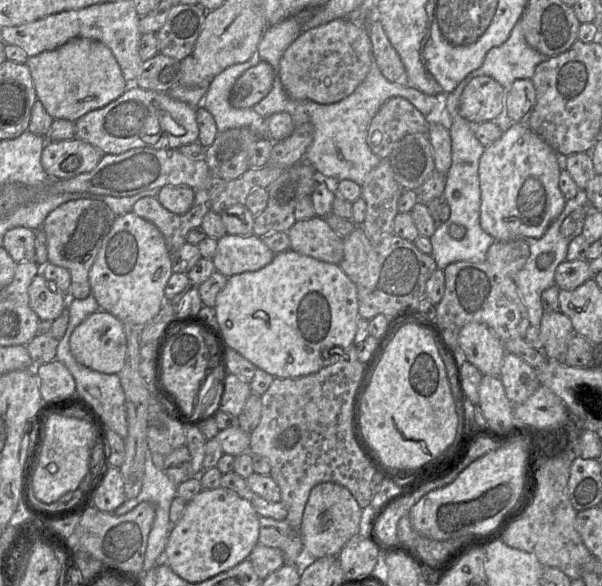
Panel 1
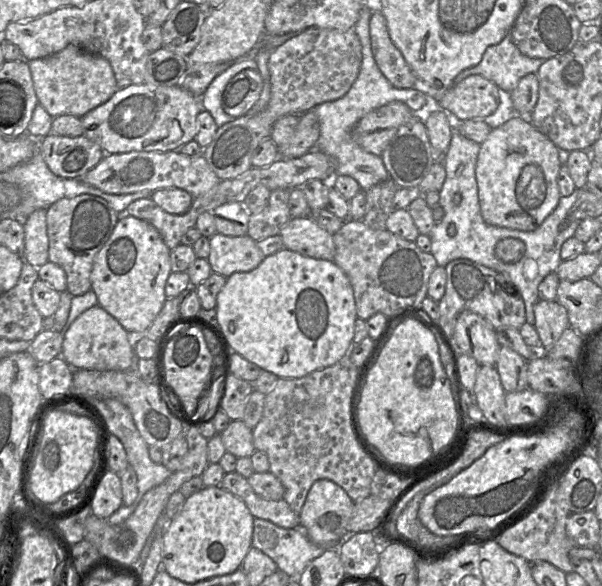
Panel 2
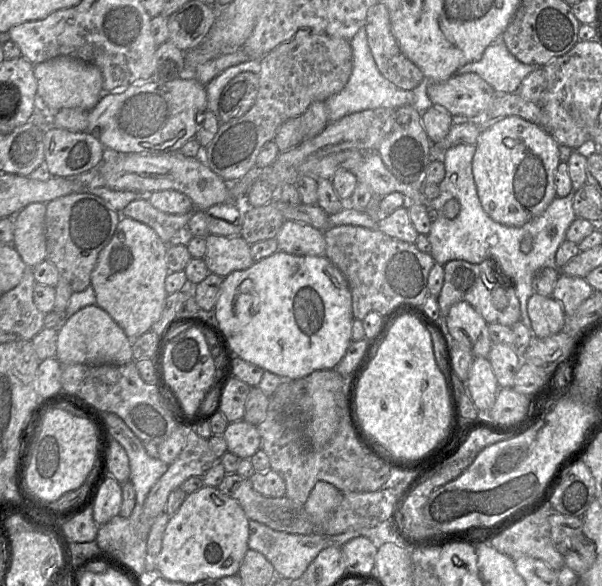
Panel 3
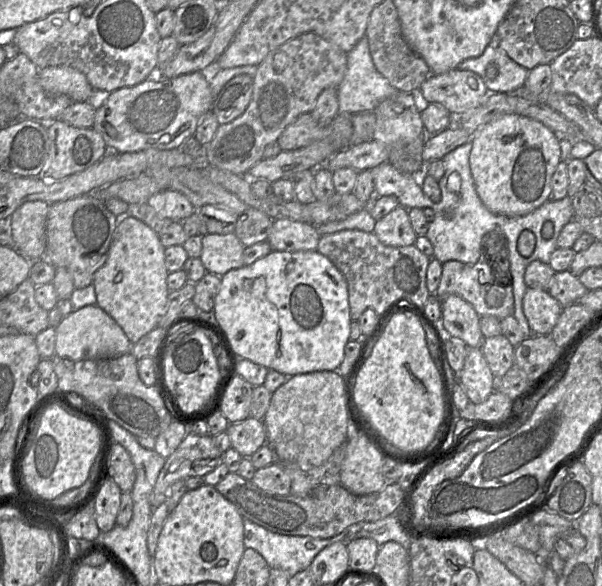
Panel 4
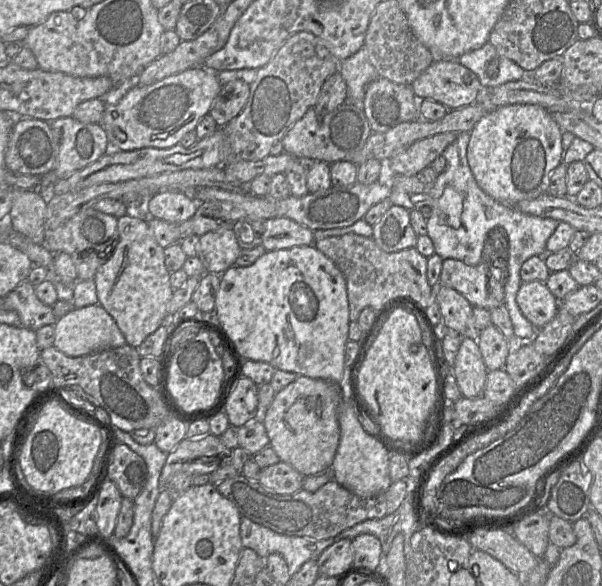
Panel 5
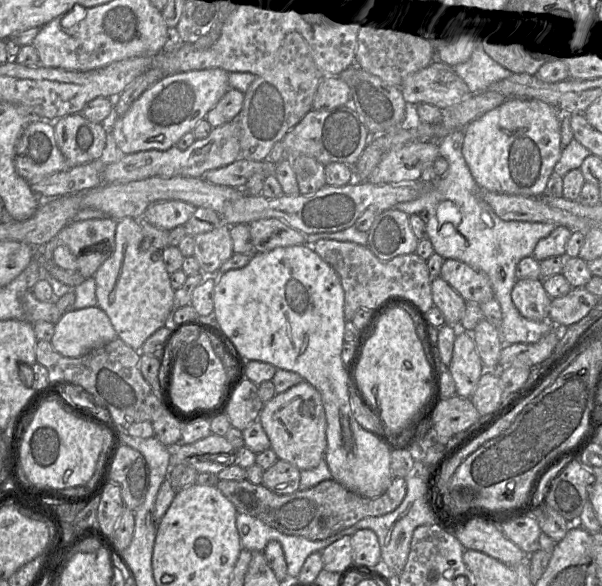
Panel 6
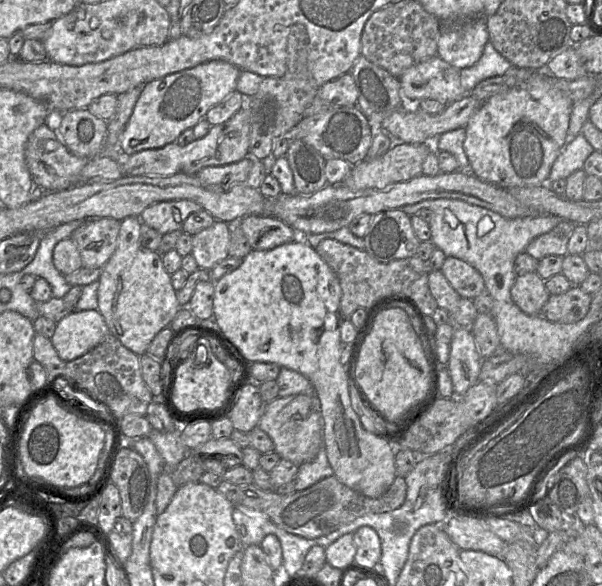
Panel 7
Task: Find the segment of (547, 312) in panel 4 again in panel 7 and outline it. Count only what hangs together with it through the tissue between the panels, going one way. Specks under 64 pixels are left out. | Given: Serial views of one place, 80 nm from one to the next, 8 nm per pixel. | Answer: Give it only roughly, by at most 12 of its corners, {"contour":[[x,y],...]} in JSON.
{"contour":[[537,272],[517,275],[514,303],[540,315],[550,297]]}

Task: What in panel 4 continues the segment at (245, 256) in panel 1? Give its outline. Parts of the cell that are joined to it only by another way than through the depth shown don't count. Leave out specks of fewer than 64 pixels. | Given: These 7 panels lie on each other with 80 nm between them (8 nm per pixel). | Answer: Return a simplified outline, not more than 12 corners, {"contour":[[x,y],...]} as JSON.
{"contour":[[234,233],[202,236],[208,273],[241,268],[245,247]]}

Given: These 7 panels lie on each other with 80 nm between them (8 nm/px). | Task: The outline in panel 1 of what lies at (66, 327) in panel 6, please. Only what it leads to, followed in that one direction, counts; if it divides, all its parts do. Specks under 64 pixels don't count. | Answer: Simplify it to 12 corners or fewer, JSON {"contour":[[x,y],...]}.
{"contour":[[101,309],[69,339],[85,367],[118,374],[126,360],[123,323]]}

